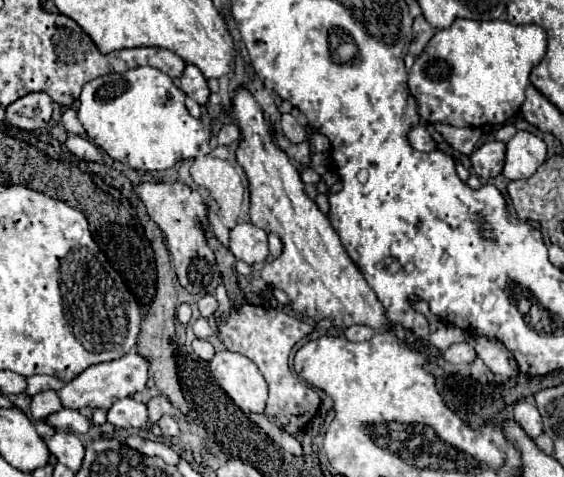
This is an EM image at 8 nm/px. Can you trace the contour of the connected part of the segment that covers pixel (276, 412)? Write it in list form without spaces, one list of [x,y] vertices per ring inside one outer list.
[[[242,304],[238,312],[230,312],[230,318],[226,322],[222,322],[218,318],[218,324],[220,324],[220,338],[226,346],[226,350],[244,354],[260,368],[260,372],[270,388],[266,416],[276,420],[274,424],[286,426],[286,430],[292,434],[300,432],[318,412],[320,396],[306,382],[302,382],[300,378],[294,376],[294,372],[288,366],[288,354],[292,352],[296,342],[300,342],[302,338],[306,338],[308,334],[314,332],[314,326],[304,320],[298,320],[294,316],[288,316],[284,312],[264,310],[264,308],[252,306],[252,304]]]

